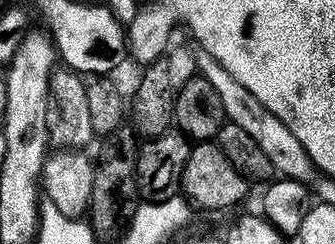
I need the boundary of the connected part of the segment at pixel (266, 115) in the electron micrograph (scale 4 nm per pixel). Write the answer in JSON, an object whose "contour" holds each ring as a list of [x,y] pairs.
{"contour":[[[205,47],[198,48],[194,52],[195,65],[198,74],[209,81],[213,85],[213,89],[217,90],[217,95],[221,99],[224,118],[235,125],[238,125],[249,134],[253,141],[257,142],[265,152],[265,157],[268,157],[272,162],[275,172],[278,176],[296,182],[300,185],[313,182],[316,177],[319,177],[318,168],[315,163],[305,152],[301,141],[293,133],[289,132],[289,127],[285,125],[280,118],[269,112],[269,109],[245,89],[243,85],[224,66],[221,66],[211,54],[208,53]]]}

